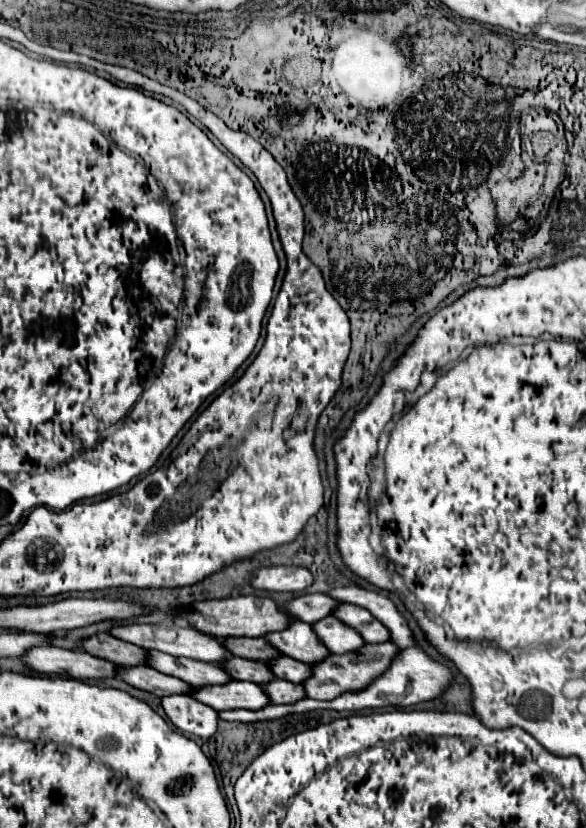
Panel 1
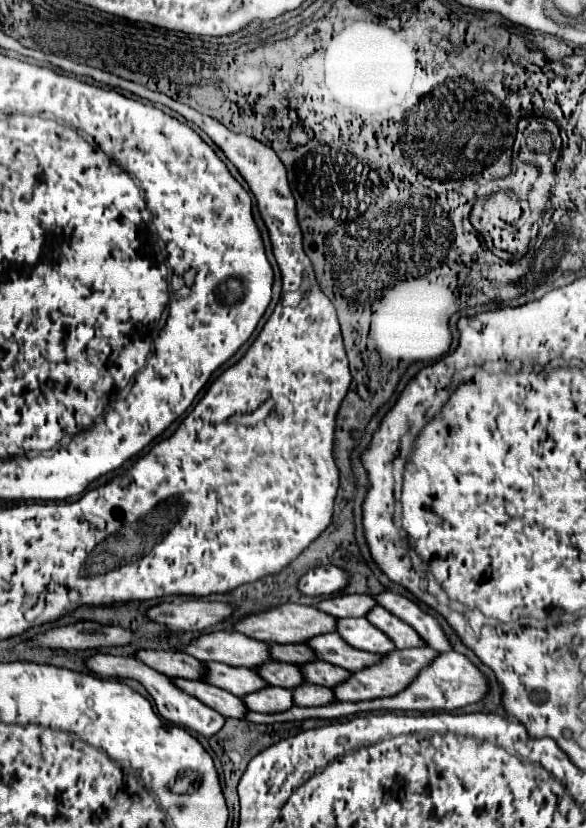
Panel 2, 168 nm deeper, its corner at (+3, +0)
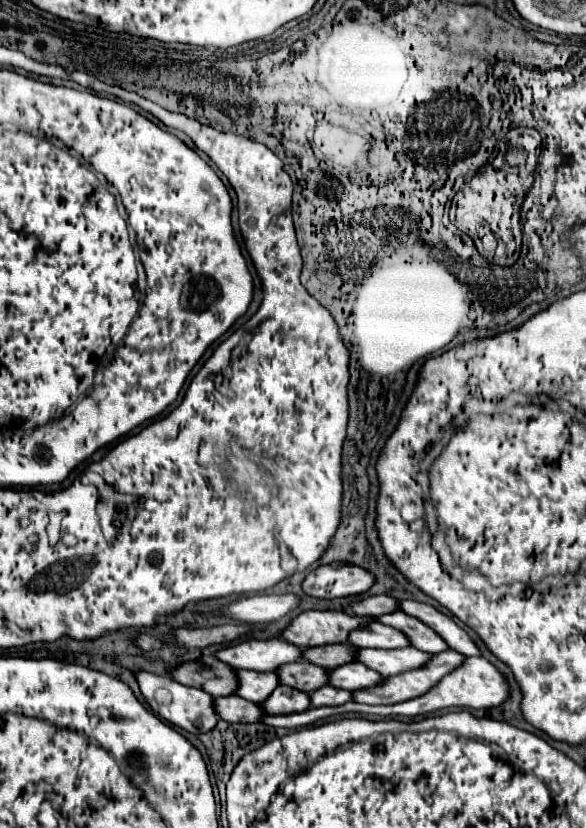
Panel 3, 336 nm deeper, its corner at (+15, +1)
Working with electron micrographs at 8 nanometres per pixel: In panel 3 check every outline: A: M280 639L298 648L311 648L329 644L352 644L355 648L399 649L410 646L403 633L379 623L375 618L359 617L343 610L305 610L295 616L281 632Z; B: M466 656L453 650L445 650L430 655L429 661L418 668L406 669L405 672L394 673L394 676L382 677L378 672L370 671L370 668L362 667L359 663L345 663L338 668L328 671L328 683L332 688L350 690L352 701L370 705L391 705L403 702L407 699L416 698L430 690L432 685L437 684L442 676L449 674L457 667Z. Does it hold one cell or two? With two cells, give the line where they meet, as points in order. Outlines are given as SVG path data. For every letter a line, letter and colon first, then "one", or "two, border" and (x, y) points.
A: two, border (374, 620), (362, 623), (353, 629), (347, 635), (348, 642)
B: two, border (382, 679), (374, 684), (350, 691)

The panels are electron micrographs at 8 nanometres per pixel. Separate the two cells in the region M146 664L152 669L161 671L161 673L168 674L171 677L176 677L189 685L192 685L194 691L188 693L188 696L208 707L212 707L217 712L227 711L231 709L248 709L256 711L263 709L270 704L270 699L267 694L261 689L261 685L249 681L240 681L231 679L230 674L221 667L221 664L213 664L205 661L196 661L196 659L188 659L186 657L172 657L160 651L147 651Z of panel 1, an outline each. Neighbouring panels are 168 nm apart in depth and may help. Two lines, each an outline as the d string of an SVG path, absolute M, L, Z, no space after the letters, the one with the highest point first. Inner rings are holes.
M156 650L147 651L146 664L161 673L187 682L193 689L208 685L223 685L231 680L230 674L226 673L221 664L186 657L172 657Z
M236 679L228 680L223 685L196 687L188 696L217 712L231 709L256 711L270 704L270 699L261 689L261 685Z

